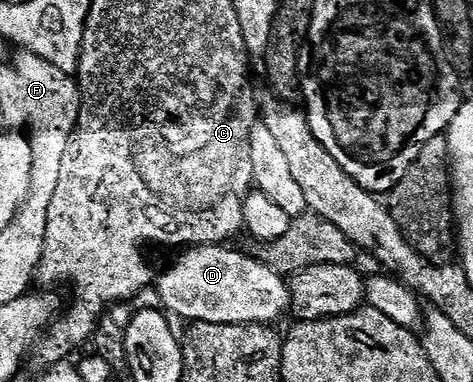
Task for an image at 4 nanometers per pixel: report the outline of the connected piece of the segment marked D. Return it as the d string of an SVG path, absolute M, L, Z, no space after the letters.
M223 244L198 245L181 252L184 254L161 277L159 274L161 301L159 304L169 314L172 312L185 317L185 322L188 323L193 321L219 325L272 325L276 323L276 320L283 313L287 314L290 309L290 289L285 278L275 273L270 267L266 267L263 261L255 256L247 257L244 253L235 253L232 249L224 248L228 247Z

